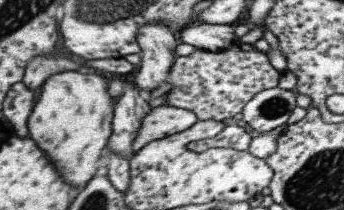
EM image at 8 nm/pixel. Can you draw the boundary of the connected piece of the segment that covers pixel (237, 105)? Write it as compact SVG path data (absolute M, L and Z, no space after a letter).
M235 41L213 52L196 49L173 60L166 79L171 87L162 105L187 109L201 121L233 118L253 96L275 87L279 75L269 65L266 54L257 51L251 44Z

